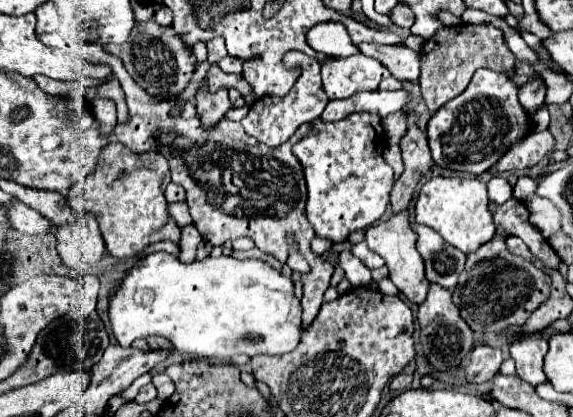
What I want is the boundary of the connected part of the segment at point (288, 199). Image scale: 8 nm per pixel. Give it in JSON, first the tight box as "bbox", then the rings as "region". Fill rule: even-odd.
{"bbox":[90,48,332,326],"region":[[[100,48],[90,50],[90,62],[108,64],[112,74],[120,80],[120,86],[126,94],[128,120],[116,124],[114,136],[118,142],[128,146],[132,152],[158,150],[162,152],[172,170],[172,182],[180,184],[186,190],[186,200],[190,206],[190,216],[194,226],[206,242],[212,246],[222,246],[226,240],[236,240],[248,236],[256,242],[256,248],[274,256],[278,262],[286,264],[290,254],[288,238],[296,238],[300,254],[308,260],[310,272],[300,274],[304,288],[302,298],[302,322],[308,326],[316,318],[322,294],[328,288],[332,276],[332,264],[324,258],[312,254],[310,240],[314,230],[306,220],[306,180],[304,168],[292,152],[292,146],[298,144],[306,134],[314,130],[312,122],[302,124],[296,134],[278,148],[268,148],[248,136],[240,122],[224,118],[216,130],[204,130],[196,118],[196,106],[192,100],[180,104],[180,96],[154,98],[142,86],[138,86],[132,76],[126,72],[122,60],[114,54],[108,54]],[[174,106],[180,110],[180,116],[170,116]]]}

